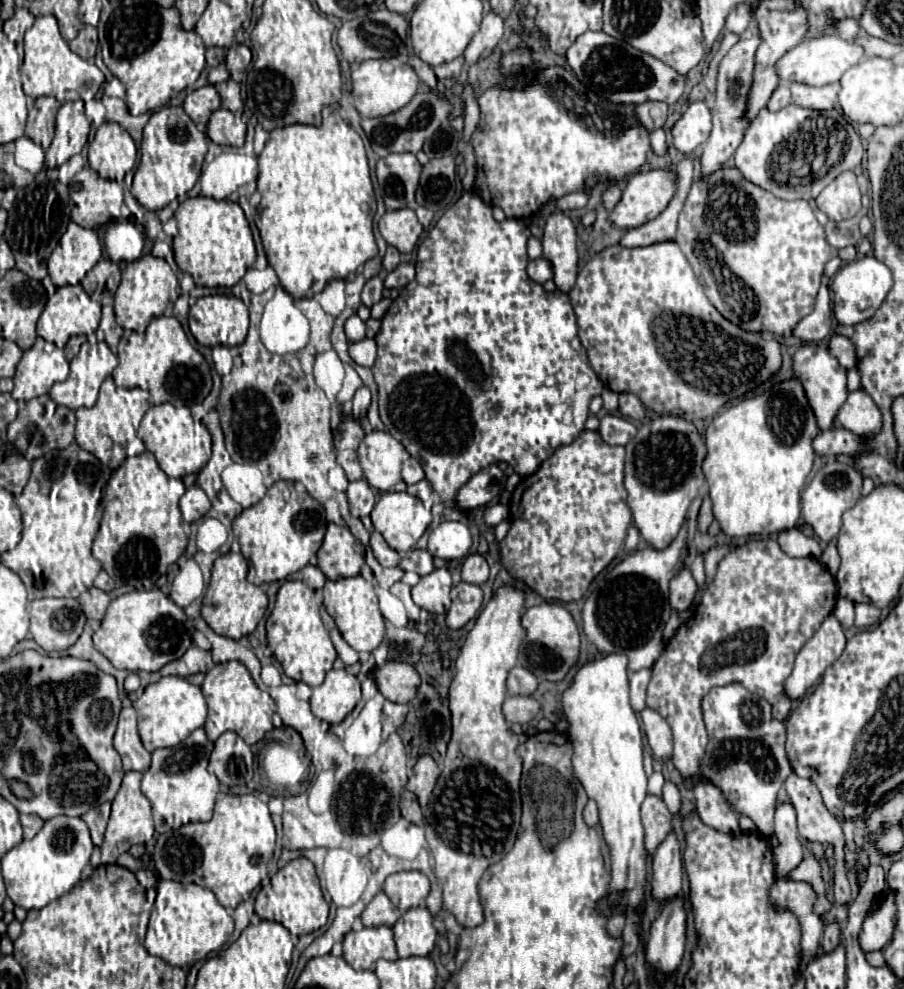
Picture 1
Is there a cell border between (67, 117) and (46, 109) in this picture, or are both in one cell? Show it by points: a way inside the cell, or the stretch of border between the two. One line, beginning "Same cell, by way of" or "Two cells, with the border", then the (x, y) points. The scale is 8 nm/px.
Two cells, with the border (45, 150), (48, 150), (50, 148), (50, 145), (52, 144), (52, 139), (54, 139), (56, 117), (58, 111), (60, 110), (60, 107), (63, 104)

